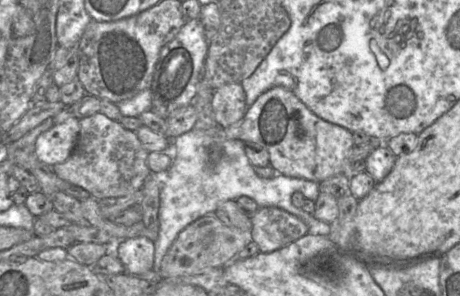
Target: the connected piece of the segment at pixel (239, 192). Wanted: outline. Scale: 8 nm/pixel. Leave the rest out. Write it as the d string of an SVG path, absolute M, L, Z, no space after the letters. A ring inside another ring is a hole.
M219 126L211 127L211 128L196 128L196 127L194 127L192 130L175 137L175 144L168 145L168 147L164 151L161 151L161 152L168 155L171 158L172 163L171 163L169 169L164 174L160 175L161 176L161 189L160 189L160 208L159 208L159 214L158 214L160 227L159 227L158 237L154 242L155 243L154 267L153 267L153 271L152 271L151 274L149 274L147 276L139 276L139 277L157 278L159 280L159 270L160 270L160 267L161 267L162 259L165 256L165 254L167 253L167 251L169 250L172 243L177 238L178 234L183 229L185 229L188 225L190 225L191 223L196 221L197 219L201 218L205 215L214 214L216 209L218 208L218 206L221 203L228 201L228 200L237 200L241 196L247 196L247 197L253 199L259 207L278 207L278 208L281 208L281 209L297 216L298 218L300 218L303 222L305 222L307 224L307 226L309 228L308 234L329 236L330 233L331 233L331 224L330 223L318 220L317 218L314 217L314 215L309 214L308 212L304 211L303 209L298 208L295 205L293 205L292 201L291 201L292 194L294 192L298 191L298 192L301 192L305 196L305 198L308 198L308 199L316 202L316 200L317 200L317 198L320 194L319 183L317 183L315 181L306 180L306 179L285 176L285 175L282 175L282 174L277 174L276 176L274 176L272 178L264 178L264 177L257 175L256 172L254 171L254 166L251 164L251 162L249 161L249 159L246 155L245 142L243 142L239 139L227 139L227 138L225 138L224 129L219 127ZM216 148L221 151L221 156L218 160L213 161L211 159L211 153Z

